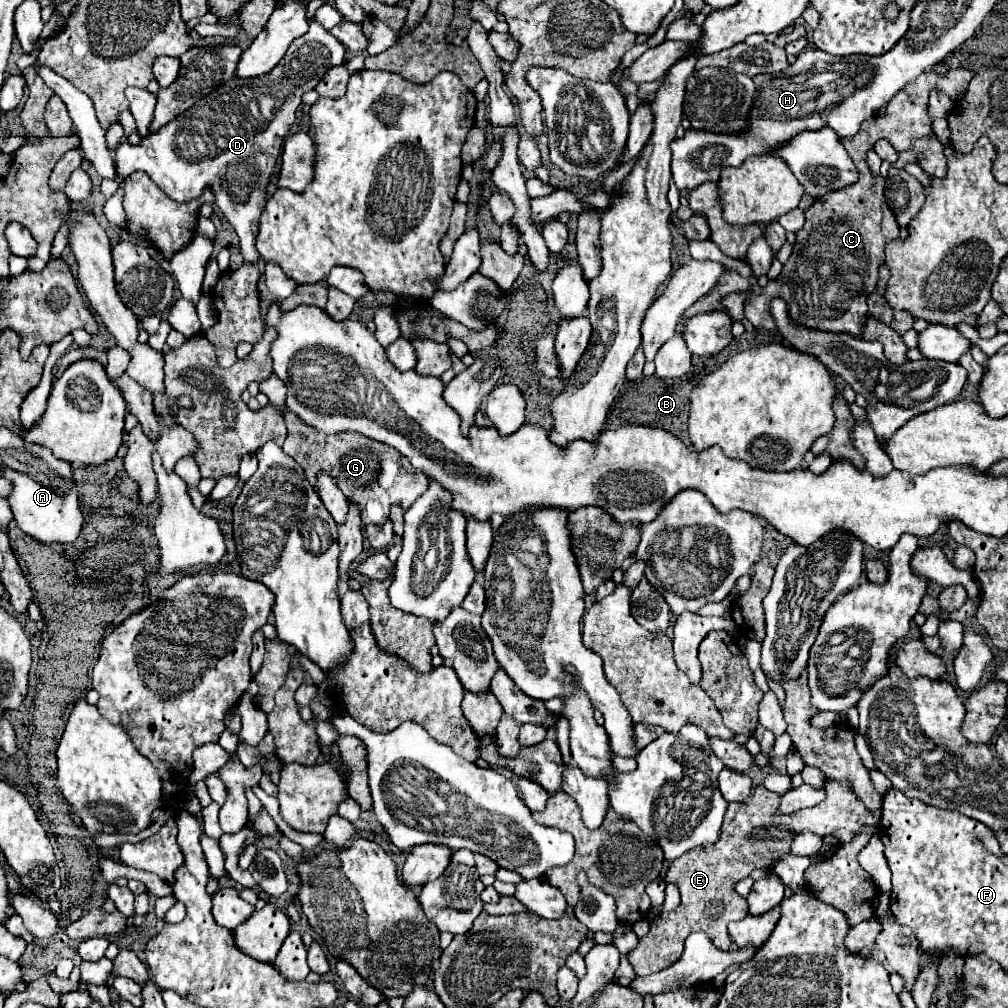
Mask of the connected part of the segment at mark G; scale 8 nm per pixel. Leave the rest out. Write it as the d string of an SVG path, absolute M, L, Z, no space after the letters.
M287 411L285 423L289 435L283 443L283 451L303 467L307 479L313 485L317 481L317 471L329 471L347 499L353 499L361 507L363 523L383 525L389 519L391 503L399 503L403 509L409 509L411 503L427 487L427 477L415 471L409 459L405 459L397 449L389 445L371 441L359 433L327 435L309 427L297 419L297 415L291 415L291 411Z

